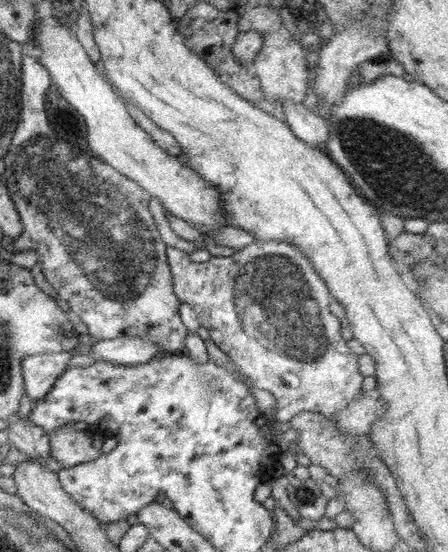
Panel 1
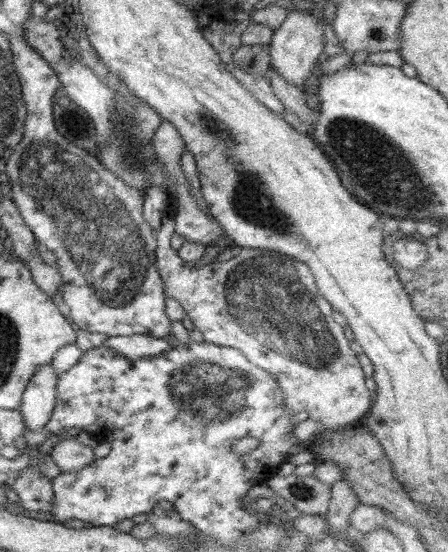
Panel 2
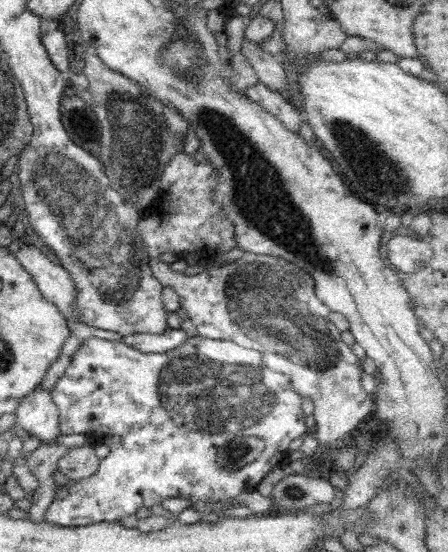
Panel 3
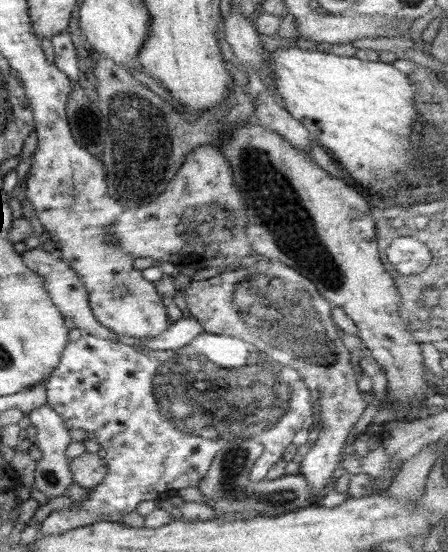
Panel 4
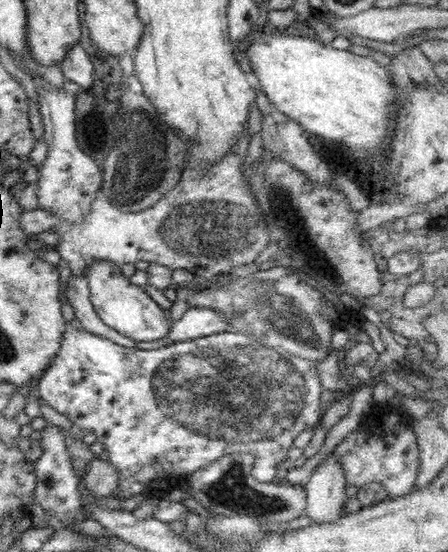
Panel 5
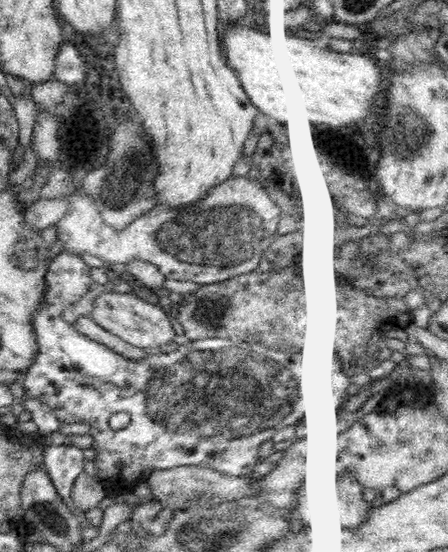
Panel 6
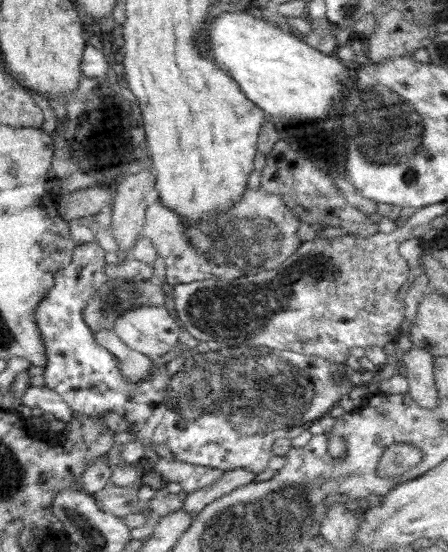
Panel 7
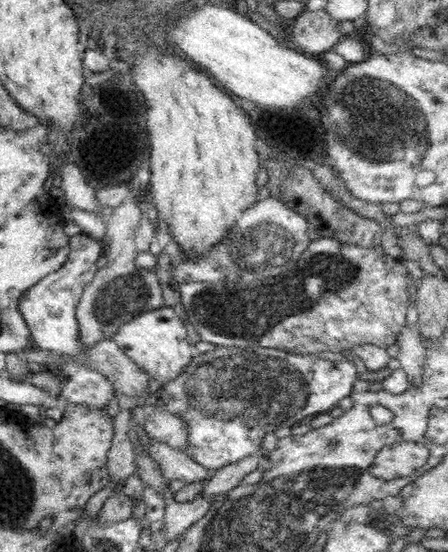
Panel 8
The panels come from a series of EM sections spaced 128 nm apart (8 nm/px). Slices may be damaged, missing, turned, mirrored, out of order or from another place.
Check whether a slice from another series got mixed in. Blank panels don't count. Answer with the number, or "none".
none

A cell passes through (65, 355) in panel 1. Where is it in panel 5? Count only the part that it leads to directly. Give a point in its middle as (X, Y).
(57, 489)

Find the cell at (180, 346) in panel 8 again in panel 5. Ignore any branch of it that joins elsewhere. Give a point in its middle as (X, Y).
(127, 309)

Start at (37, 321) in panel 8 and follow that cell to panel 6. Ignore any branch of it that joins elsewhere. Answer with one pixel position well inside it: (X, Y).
(208, 401)

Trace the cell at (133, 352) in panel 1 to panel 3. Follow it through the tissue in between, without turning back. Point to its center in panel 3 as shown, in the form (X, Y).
(150, 344)

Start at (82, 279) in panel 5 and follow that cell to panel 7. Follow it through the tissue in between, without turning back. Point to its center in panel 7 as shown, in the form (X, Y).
(136, 366)

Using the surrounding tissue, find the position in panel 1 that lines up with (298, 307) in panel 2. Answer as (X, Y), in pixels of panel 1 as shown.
(293, 310)

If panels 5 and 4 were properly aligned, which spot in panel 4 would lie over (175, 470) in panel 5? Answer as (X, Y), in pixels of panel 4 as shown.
(172, 474)

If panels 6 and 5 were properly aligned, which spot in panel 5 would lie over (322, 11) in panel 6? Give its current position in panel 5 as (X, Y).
(316, 6)

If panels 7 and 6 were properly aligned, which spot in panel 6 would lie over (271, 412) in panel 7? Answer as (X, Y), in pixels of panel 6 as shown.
(256, 412)

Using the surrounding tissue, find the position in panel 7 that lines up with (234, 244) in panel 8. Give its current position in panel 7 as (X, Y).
(229, 244)

